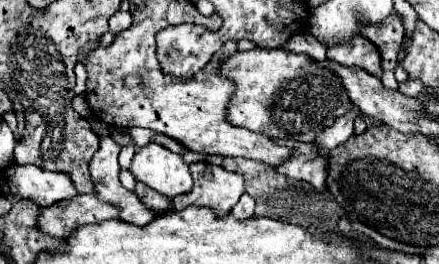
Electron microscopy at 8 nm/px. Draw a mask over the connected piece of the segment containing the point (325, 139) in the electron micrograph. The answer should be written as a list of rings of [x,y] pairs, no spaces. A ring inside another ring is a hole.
[[[353,108],[353,110],[349,110],[347,114],[335,118],[335,122],[333,122],[327,130],[319,132],[319,134],[315,136],[315,140],[313,140],[313,144],[319,148],[319,152],[329,150],[329,148],[335,148],[335,146],[347,142],[347,138],[353,136],[353,120],[355,120],[357,116],[359,116],[359,112]]]

